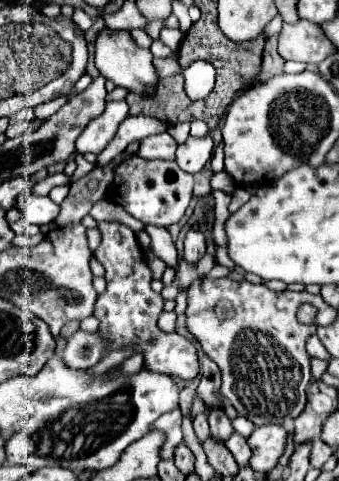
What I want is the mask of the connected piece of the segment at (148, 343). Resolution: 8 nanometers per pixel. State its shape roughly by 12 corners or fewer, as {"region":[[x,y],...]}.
{"region":[[100,221],[106,291],[94,315],[110,349],[194,379],[196,347],[156,321],[162,295],[130,227]]}

